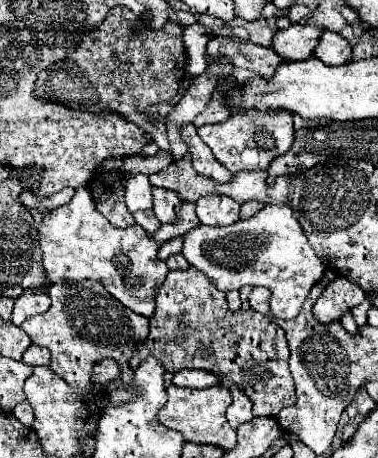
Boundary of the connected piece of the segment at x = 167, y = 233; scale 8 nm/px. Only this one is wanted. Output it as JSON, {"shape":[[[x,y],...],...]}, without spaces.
{"shape":[[[183,202],[181,204],[181,210],[175,218],[173,224],[163,224],[155,234],[153,234],[153,240],[157,240],[159,244],[163,244],[165,240],[171,240],[175,236],[183,236],[187,234],[189,230],[193,230],[195,226],[199,226],[199,218],[195,216],[195,204],[193,202]]]}

